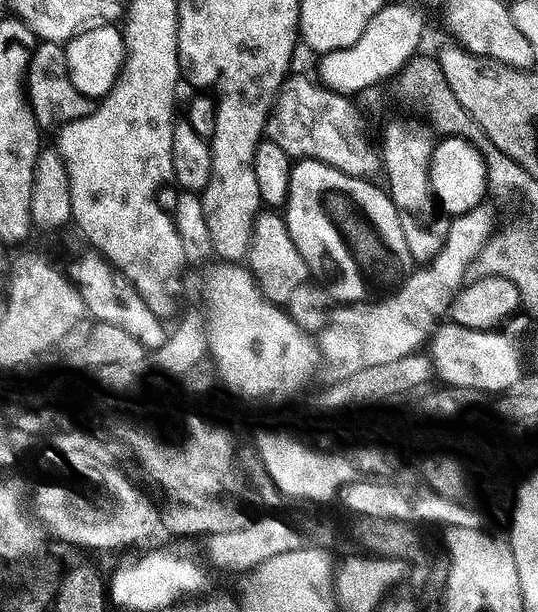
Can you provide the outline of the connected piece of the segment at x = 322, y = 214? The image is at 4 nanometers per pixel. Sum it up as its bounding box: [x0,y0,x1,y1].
[284,159,414,305]

